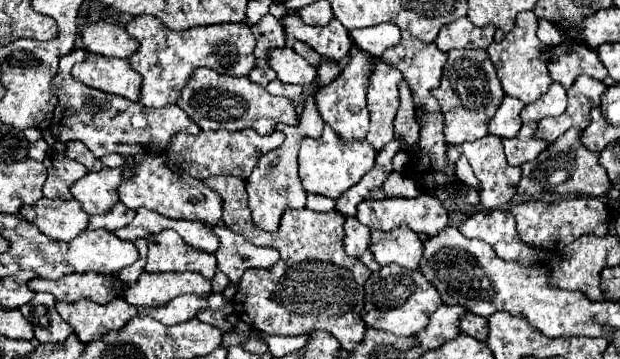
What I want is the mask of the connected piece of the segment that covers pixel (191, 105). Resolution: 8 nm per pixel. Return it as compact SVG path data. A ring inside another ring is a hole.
M200 68L192 72L176 104L202 128L202 130L244 130L252 128L258 134L270 134L278 122L296 124L296 110L288 98L272 96L266 88L254 84L250 78L222 76L216 70Z

